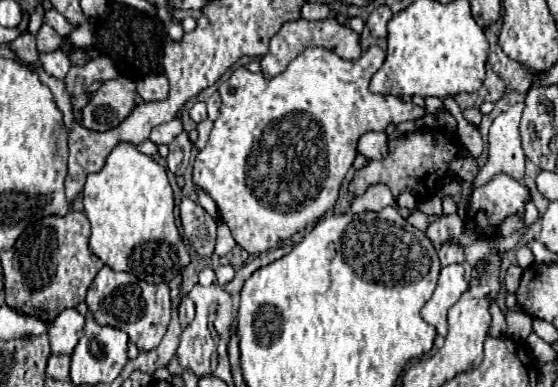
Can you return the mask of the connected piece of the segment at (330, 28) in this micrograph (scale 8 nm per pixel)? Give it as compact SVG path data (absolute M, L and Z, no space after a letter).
M298 19L298 21L290 21L290 23L284 23L282 29L272 37L270 41L270 49L268 53L260 59L260 67L262 67L262 73L264 77L272 79L274 75L282 73L286 69L286 65L298 55L302 53L306 47L326 47L330 51L334 51L338 57L342 59L358 59L362 49L358 45L358 35L346 27L346 25L340 25L336 19L324 19L324 21L306 21L306 19Z

